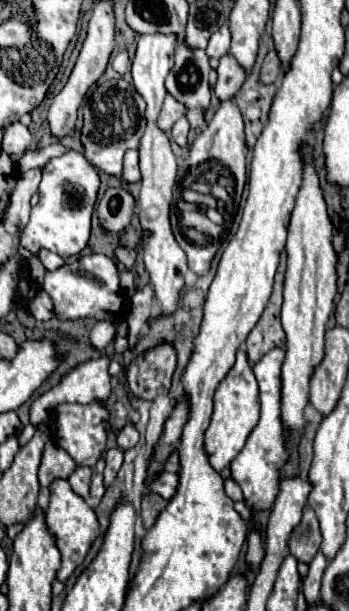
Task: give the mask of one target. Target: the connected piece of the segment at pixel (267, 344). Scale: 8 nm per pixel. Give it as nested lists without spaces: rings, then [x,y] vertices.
[[[282,252],[278,272],[274,276],[274,290],[272,296],[252,332],[246,338],[248,348],[248,362],[256,364],[268,350],[286,344],[286,334],[280,326],[280,306],[282,306],[282,282],[286,272],[286,254]]]

